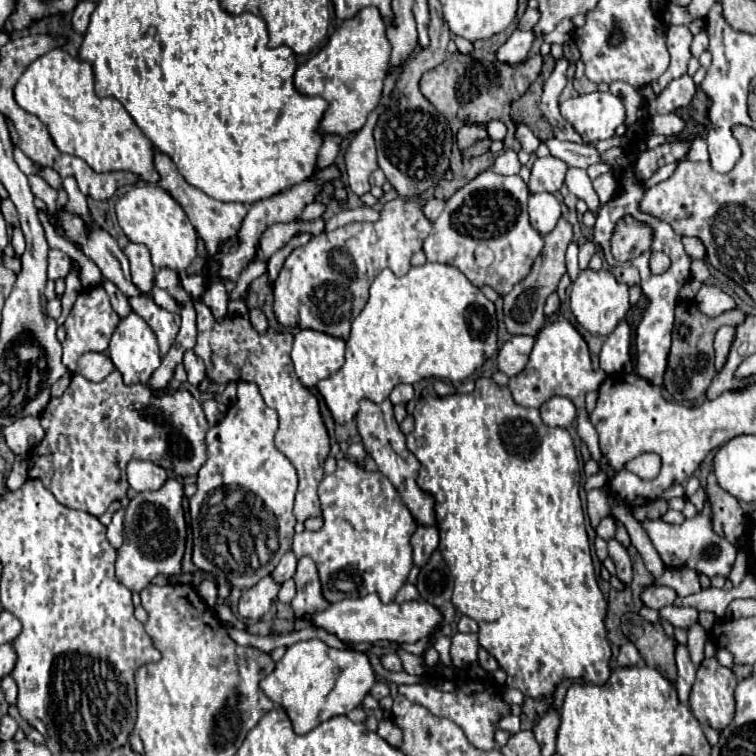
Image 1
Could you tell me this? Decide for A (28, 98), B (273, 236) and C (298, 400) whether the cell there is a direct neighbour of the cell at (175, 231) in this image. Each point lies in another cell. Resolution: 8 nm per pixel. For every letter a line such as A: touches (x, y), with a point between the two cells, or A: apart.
A: touches (150, 182)
B: apart
C: touches (169, 268)

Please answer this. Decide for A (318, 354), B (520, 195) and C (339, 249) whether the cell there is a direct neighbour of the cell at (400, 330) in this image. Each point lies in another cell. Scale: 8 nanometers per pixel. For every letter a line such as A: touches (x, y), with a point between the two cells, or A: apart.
A: touches (338, 369)
B: touches (458, 270)
C: touches (369, 292)

